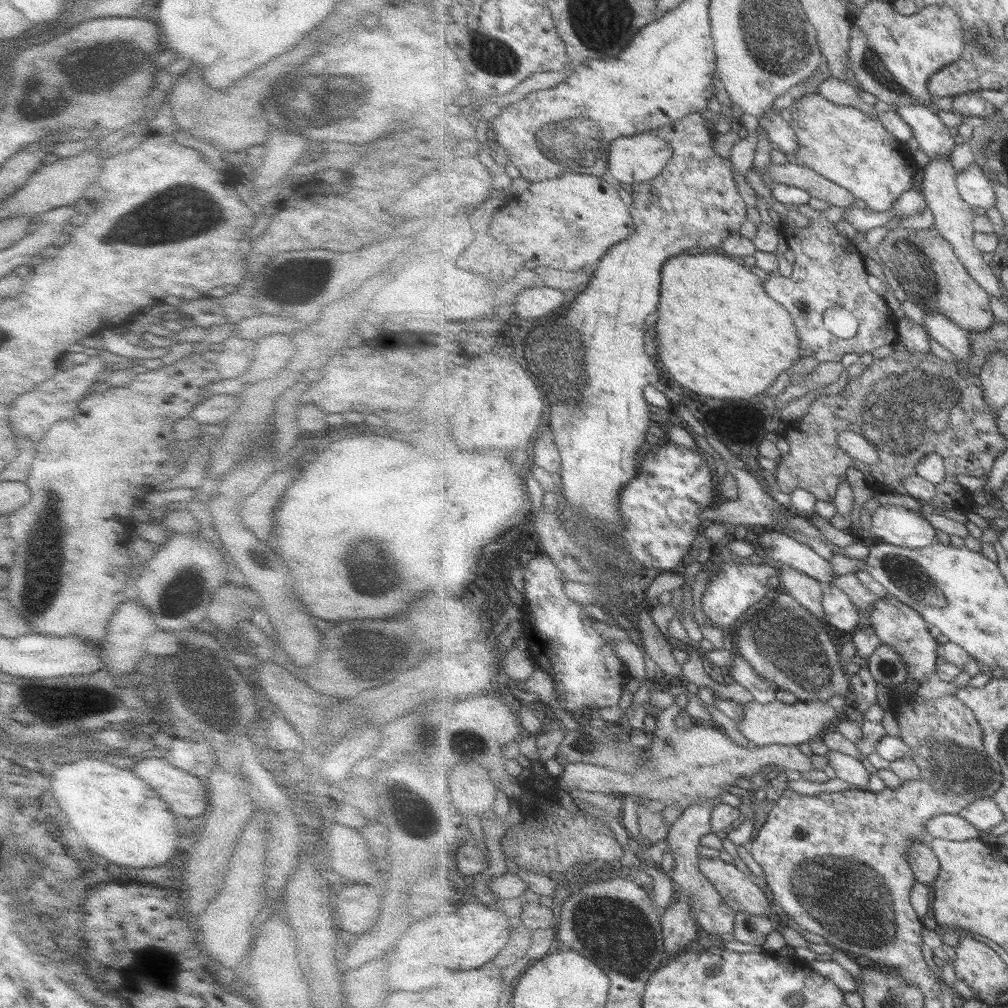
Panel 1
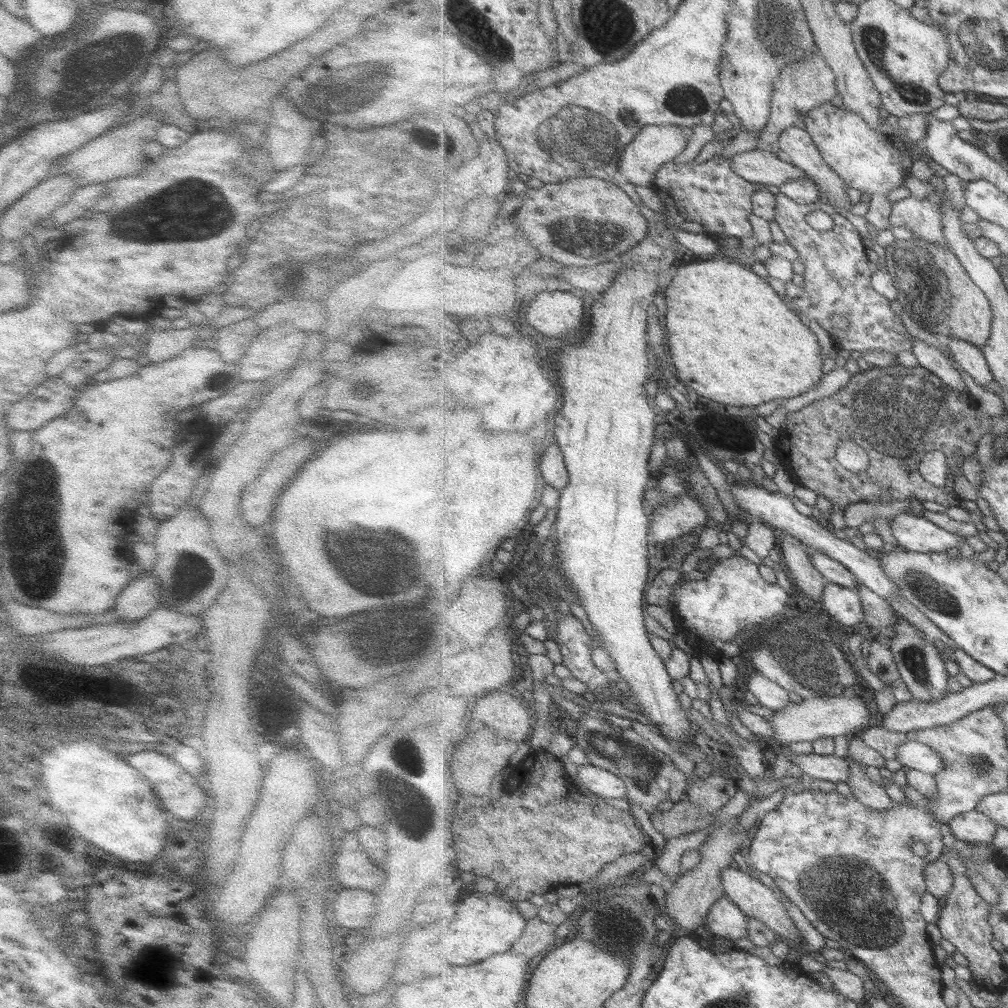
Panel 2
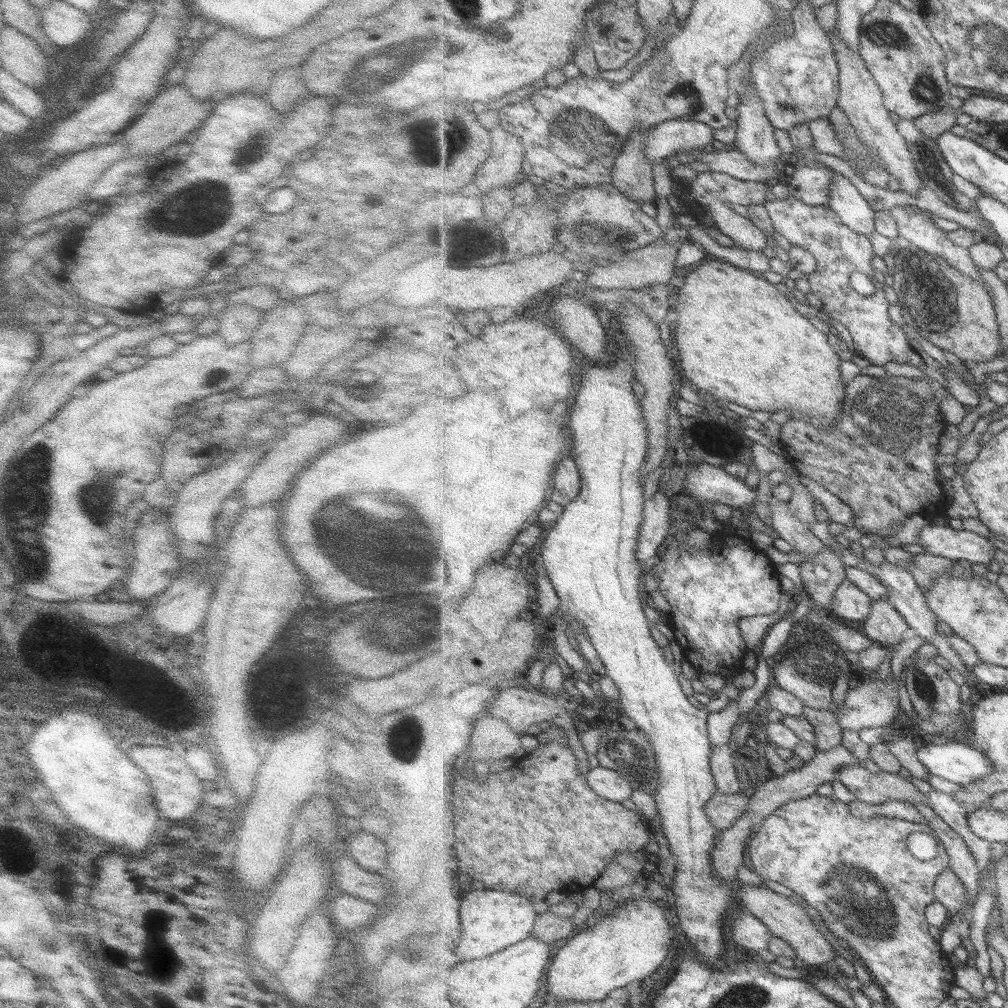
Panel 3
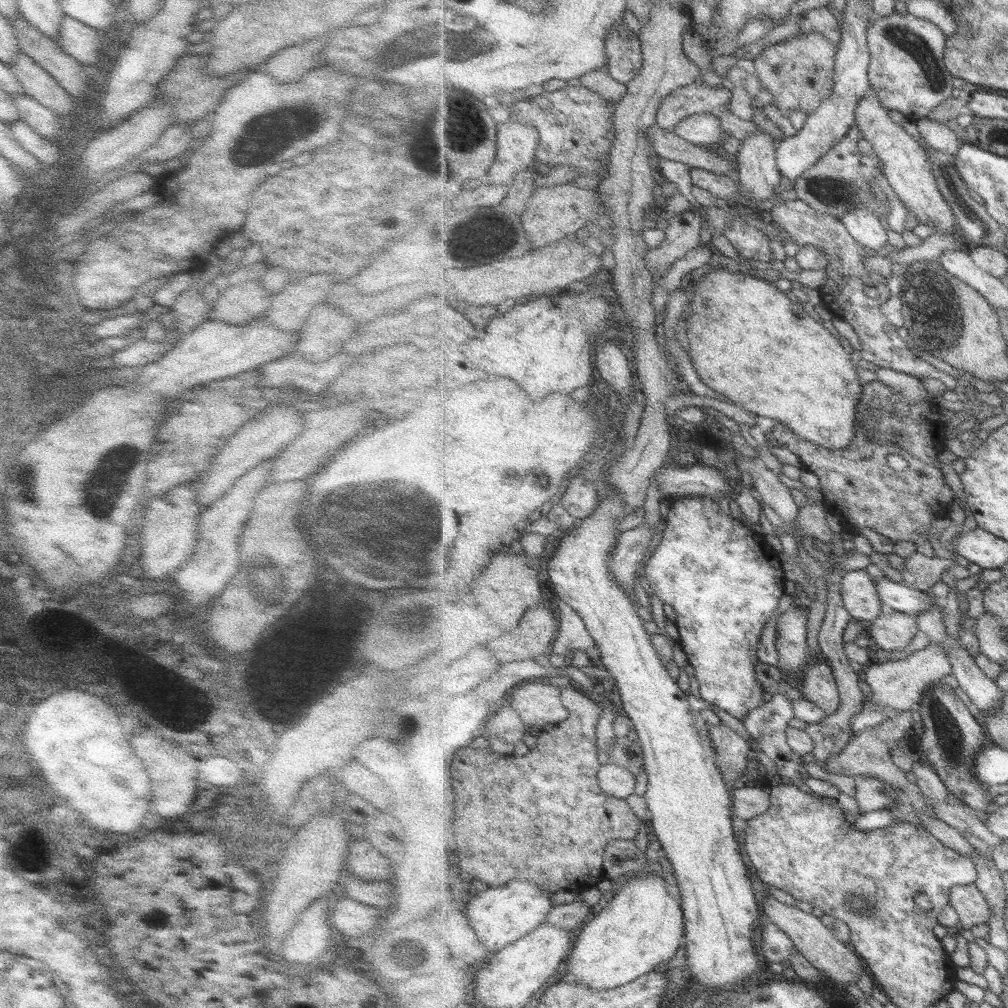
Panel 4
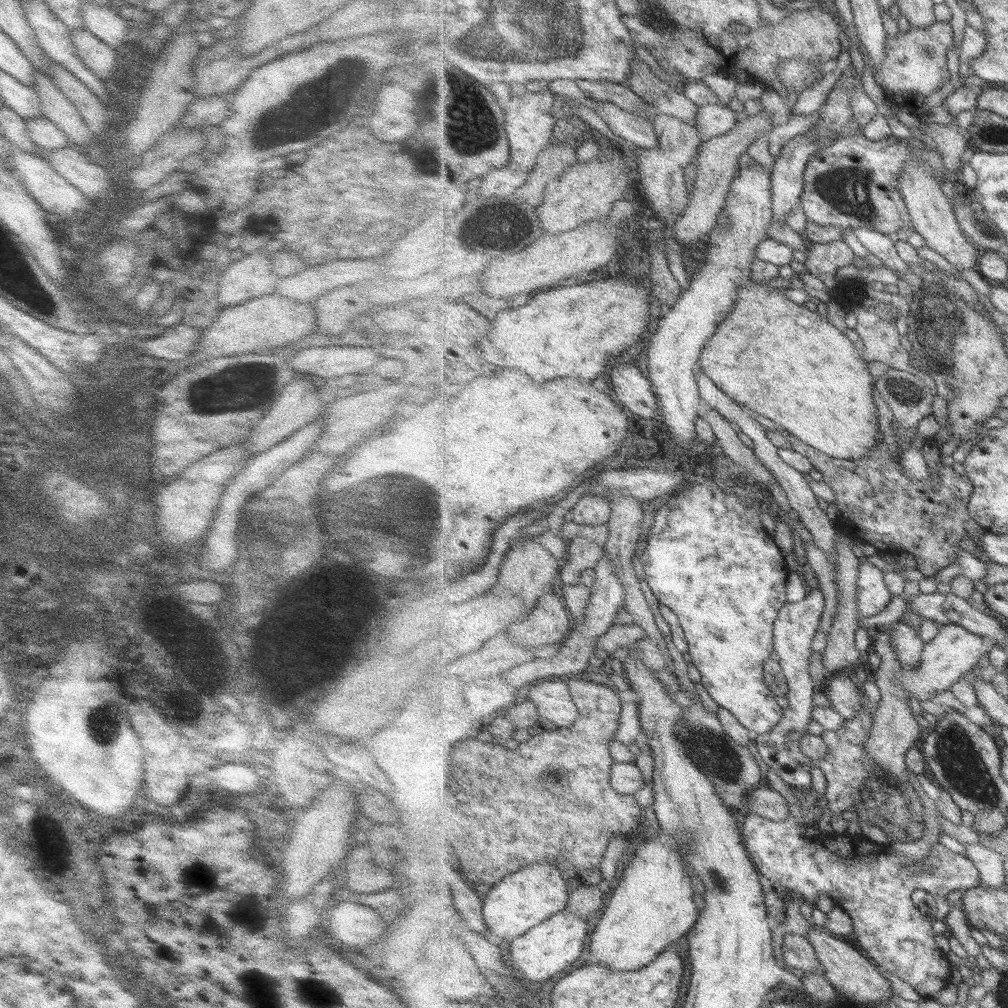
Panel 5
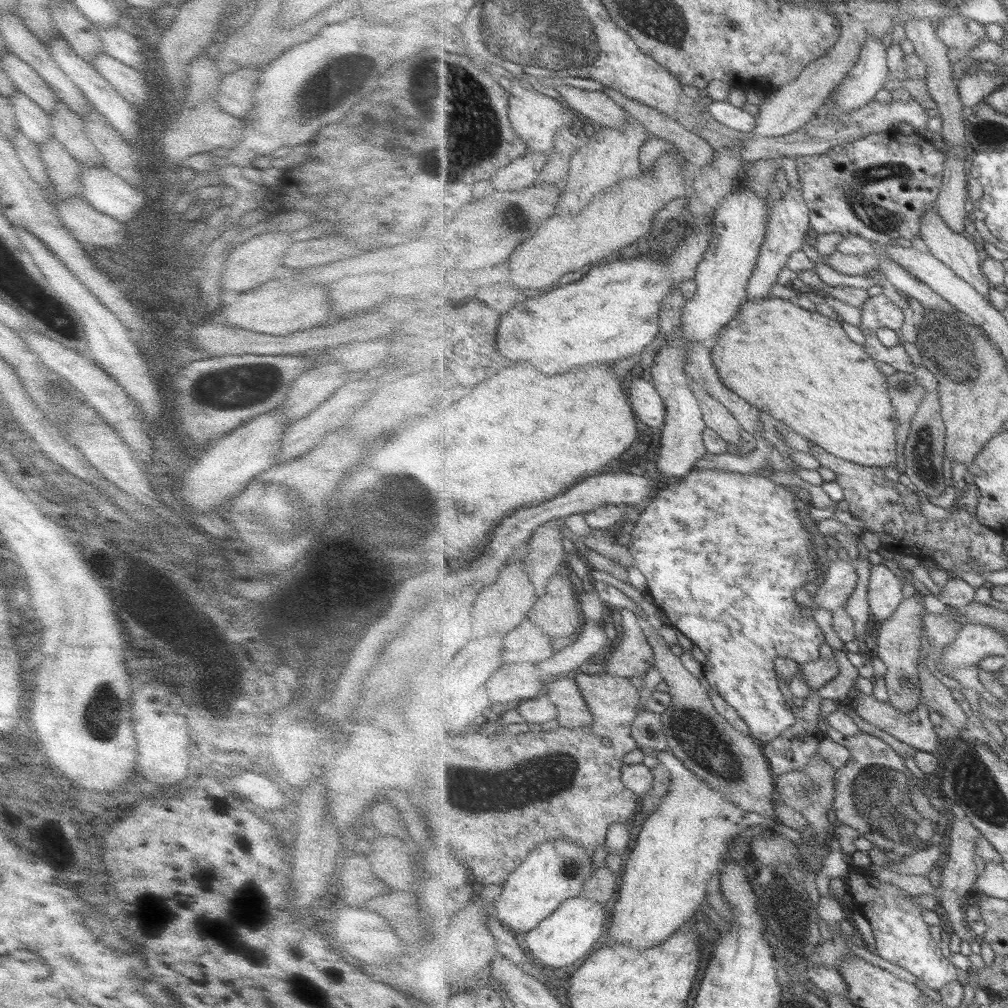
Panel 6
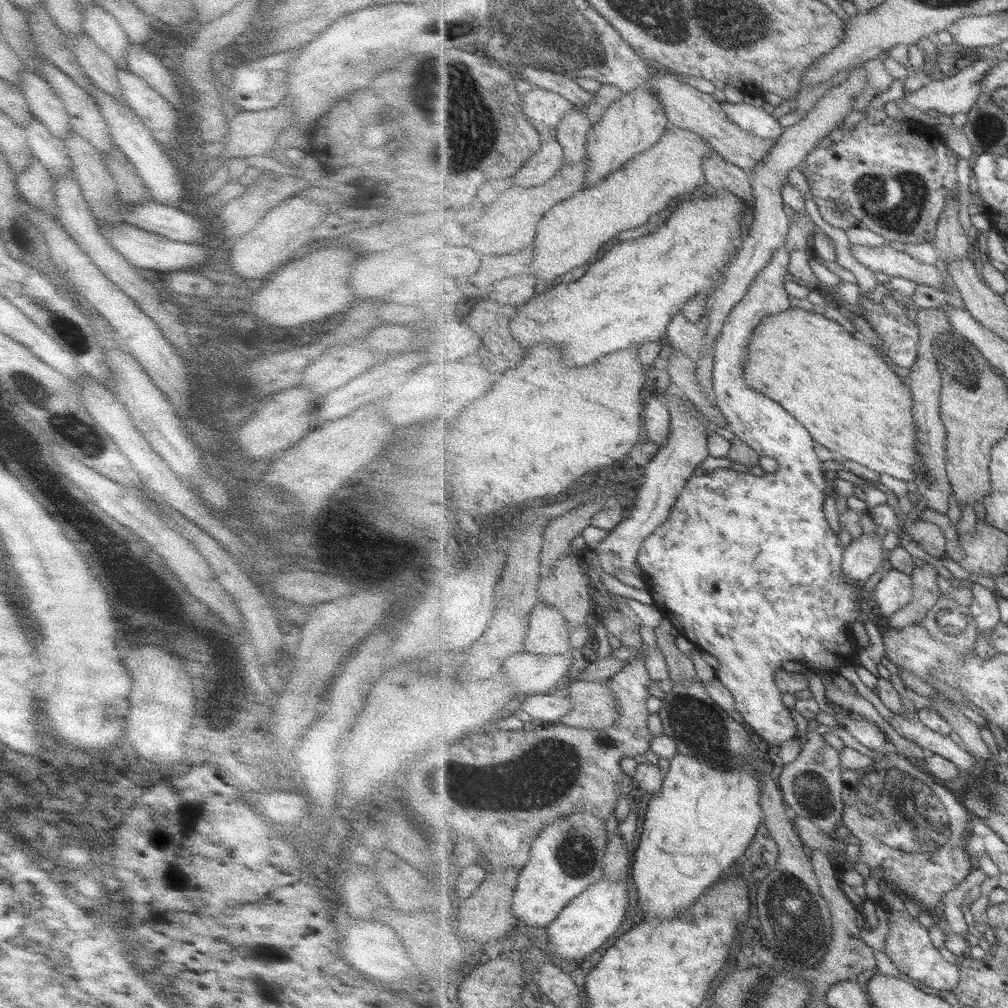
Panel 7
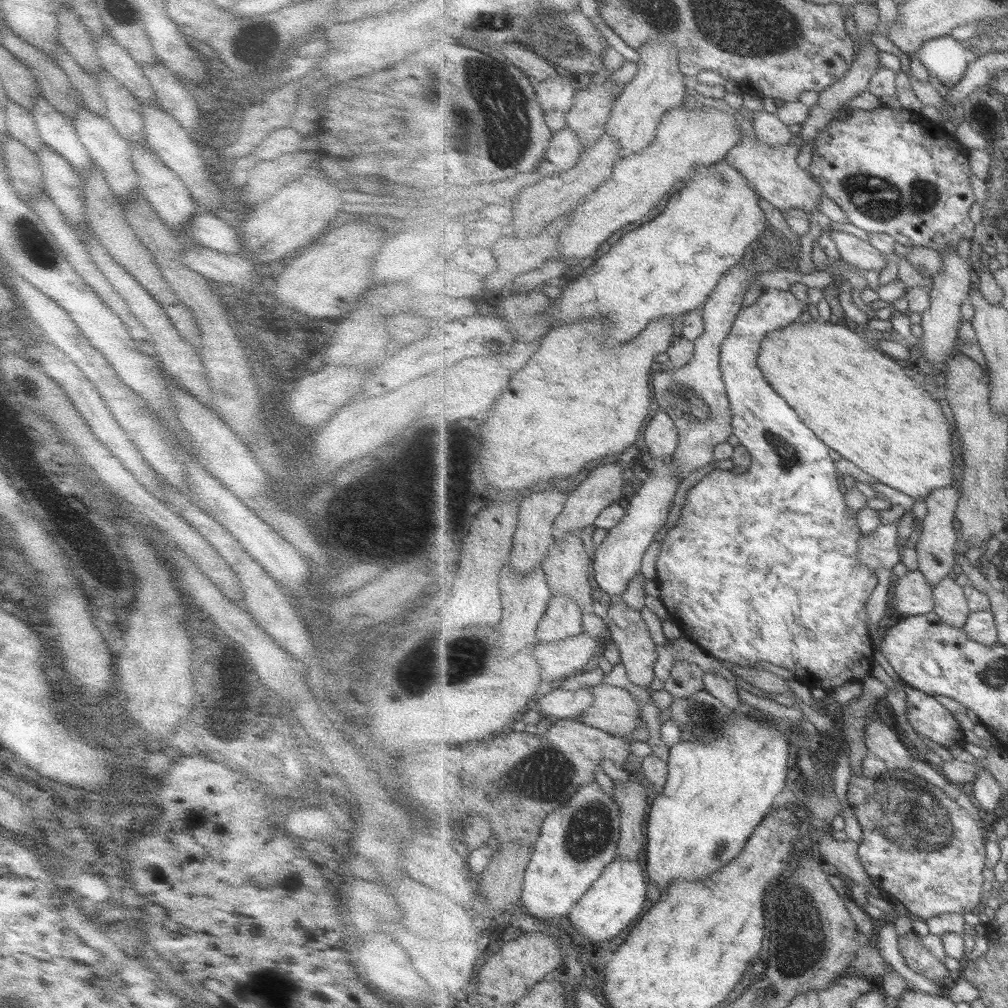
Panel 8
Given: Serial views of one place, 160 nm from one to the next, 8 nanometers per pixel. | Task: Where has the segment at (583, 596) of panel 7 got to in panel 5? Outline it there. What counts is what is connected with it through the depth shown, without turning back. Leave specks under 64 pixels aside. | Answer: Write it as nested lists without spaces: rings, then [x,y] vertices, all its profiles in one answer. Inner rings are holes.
[[[547,591],[535,604],[535,610],[518,624],[509,624],[506,633],[521,646],[533,650],[545,644],[563,644],[573,630],[572,612],[561,596]]]

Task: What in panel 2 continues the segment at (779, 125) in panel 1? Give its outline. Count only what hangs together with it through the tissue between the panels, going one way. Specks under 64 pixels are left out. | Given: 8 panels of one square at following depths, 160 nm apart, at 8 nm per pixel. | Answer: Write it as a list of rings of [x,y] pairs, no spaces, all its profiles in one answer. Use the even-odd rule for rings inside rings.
[[[789,128],[781,132],[778,141],[780,147],[789,155],[790,162],[818,184],[824,202],[843,210],[852,210],[855,204],[848,195],[850,186],[827,164],[807,130]]]

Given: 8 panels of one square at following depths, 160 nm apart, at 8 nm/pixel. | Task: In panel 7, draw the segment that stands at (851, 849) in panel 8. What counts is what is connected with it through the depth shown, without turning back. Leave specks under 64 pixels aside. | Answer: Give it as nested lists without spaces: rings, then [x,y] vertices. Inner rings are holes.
[[[798,816],[795,824],[797,832],[806,846],[812,850],[820,850],[831,856],[836,863],[843,864],[848,844],[839,841],[836,835],[827,834],[808,818]]]

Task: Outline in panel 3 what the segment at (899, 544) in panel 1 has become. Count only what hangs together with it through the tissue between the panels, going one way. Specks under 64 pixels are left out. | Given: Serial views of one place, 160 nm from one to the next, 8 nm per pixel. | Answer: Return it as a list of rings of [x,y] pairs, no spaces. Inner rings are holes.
[[[948,525],[923,527],[917,541],[916,550],[920,553],[944,556],[951,561],[967,560],[973,564],[993,564],[996,561],[993,542],[975,532],[955,530]]]

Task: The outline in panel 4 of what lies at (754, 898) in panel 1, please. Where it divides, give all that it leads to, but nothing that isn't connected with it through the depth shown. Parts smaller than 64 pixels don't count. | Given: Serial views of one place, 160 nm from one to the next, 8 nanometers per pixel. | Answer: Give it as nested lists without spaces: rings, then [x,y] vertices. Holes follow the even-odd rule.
[[[766,896],[763,900],[764,911],[768,920],[781,928],[795,944],[798,952],[807,958],[811,965],[819,970],[822,975],[834,979],[835,983],[843,987],[859,982],[860,976],[868,974],[866,964],[862,958],[848,944],[843,944],[835,937],[835,934],[825,926],[825,923],[815,914],[803,912],[797,907],[779,902],[772,896]]]

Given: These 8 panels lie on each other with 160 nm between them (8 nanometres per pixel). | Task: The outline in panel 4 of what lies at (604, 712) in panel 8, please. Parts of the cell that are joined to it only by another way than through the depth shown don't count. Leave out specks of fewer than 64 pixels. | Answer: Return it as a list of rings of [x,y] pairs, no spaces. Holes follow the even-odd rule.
[[[539,682],[524,683],[513,688],[510,704],[516,708],[523,722],[537,731],[545,724],[558,725],[567,720],[570,710],[563,704],[562,687]]]

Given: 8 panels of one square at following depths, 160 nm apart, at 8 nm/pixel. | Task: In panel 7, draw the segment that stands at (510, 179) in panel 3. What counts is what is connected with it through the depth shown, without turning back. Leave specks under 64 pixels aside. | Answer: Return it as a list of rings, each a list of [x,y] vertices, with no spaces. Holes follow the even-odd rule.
[[[537,86],[522,95],[523,114],[532,121],[546,139],[558,127],[558,122],[571,112],[574,104],[562,94],[557,94]]]

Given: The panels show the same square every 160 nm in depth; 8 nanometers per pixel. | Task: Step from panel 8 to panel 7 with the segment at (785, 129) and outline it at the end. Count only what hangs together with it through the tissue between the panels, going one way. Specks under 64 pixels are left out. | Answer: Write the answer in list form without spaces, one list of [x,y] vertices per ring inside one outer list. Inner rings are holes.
[[[722,102],[722,105],[723,112],[729,116],[729,120],[733,120],[739,128],[743,128],[746,132],[775,140],[783,135],[783,127],[779,124],[779,120],[773,118],[771,114],[767,114],[762,106],[729,102]]]

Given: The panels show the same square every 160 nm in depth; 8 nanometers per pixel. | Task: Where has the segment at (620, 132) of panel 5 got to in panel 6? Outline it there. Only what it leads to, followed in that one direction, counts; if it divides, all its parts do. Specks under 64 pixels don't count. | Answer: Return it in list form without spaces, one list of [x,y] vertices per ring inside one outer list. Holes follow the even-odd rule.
[[[569,84],[553,87],[560,94],[563,102],[580,119],[594,122],[601,127],[624,128],[629,114],[603,91],[588,91]]]

